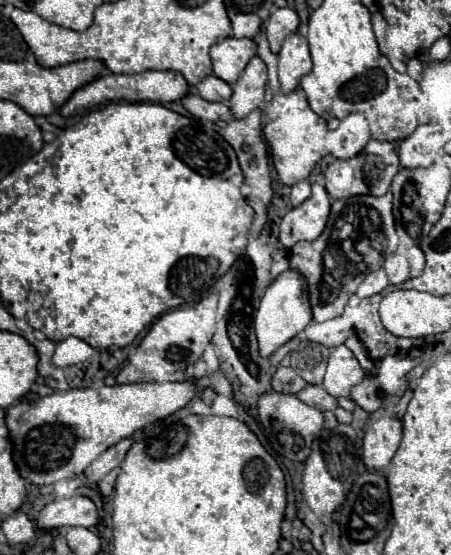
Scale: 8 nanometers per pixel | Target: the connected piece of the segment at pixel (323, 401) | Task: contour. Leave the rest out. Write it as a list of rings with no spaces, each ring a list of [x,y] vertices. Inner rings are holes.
[[[305,385],[299,393],[297,393],[297,397],[303,401],[303,403],[307,403],[307,405],[313,405],[313,407],[317,407],[317,409],[335,409],[337,407],[337,399],[333,397],[333,395],[329,395],[321,385]]]

